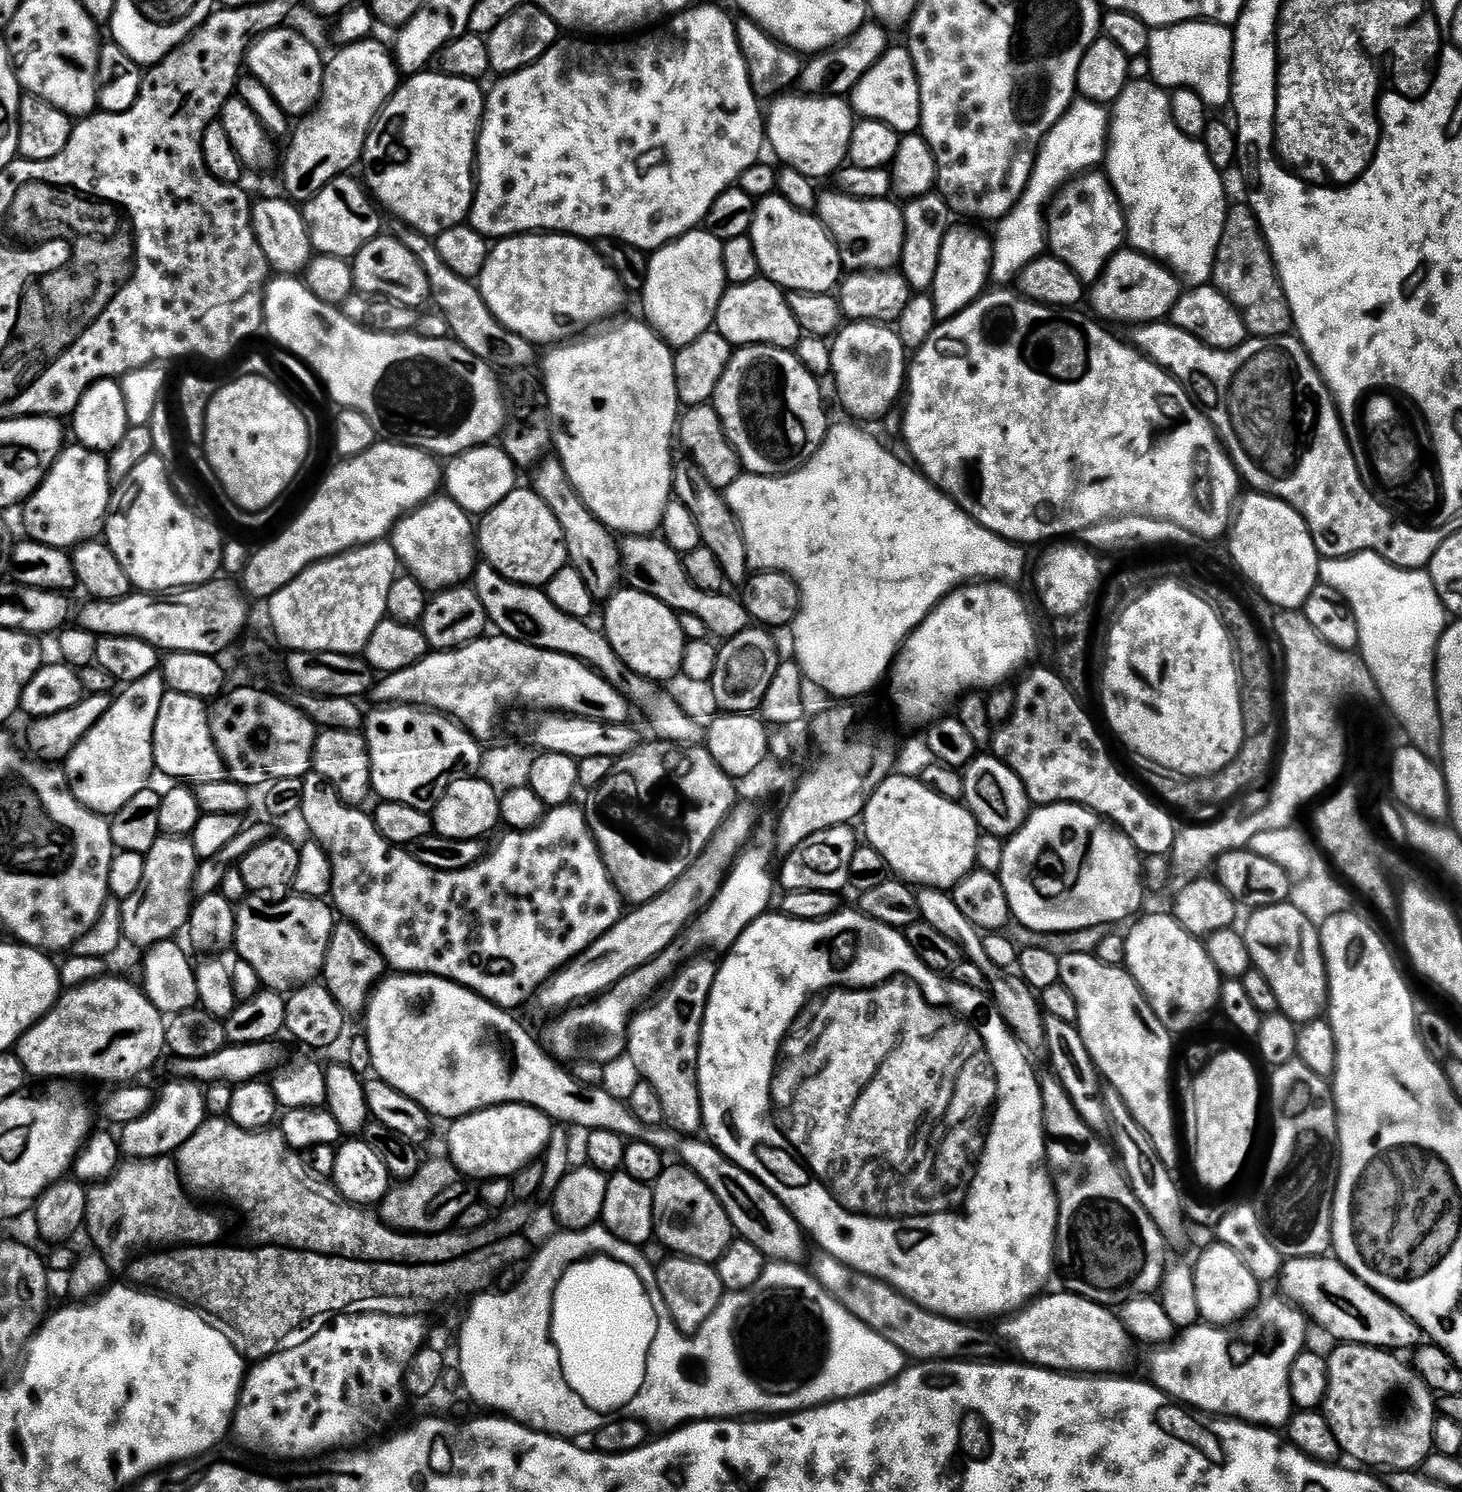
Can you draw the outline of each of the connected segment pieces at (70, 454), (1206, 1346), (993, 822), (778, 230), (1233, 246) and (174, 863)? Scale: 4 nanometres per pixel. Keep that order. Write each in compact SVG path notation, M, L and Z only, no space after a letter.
M77 443L65 447L35 492L23 501L23 535L39 544L65 550L97 539L104 531L104 520L108 516L108 503L114 487L108 476L108 459L105 453L95 452Z
M1272 1308L1268 1313L1259 1312L1247 1321L1249 1324L1245 1328L1213 1326L1201 1322L1193 1328L1183 1329L1175 1342L1153 1351L1156 1353L1152 1356L1151 1383L1155 1384L1165 1397L1197 1413L1207 1414L1212 1418L1243 1420L1246 1424L1255 1424L1261 1428L1283 1429L1294 1415L1290 1394L1290 1370L1294 1358L1298 1358L1298 1354L1305 1351L1306 1344L1302 1333L1288 1332L1286 1309Z
M977 755L963 769L963 801L987 835L990 833L1007 838L1023 826L1032 810L1032 803L1024 783L1010 770L1008 764L995 755L987 755Z
M781 194L759 197L750 233L754 254L758 254L760 276L789 292L831 293L839 285L845 271L838 246L819 215L795 208Z
M1233 203L1229 207L1211 283L1244 315L1244 324L1253 337L1286 336L1293 331L1292 311L1280 284L1272 252L1264 241L1260 223L1247 203Z
M163 834L156 839L154 846L150 846L144 858L142 884L134 894L121 901L122 933L127 941L130 939L140 946L144 945L144 948L150 948L159 942L177 937L176 934L187 927L194 903L193 887L199 863L191 839Z

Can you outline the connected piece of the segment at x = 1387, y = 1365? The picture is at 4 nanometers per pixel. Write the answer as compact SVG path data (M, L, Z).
M1343 1342L1337 1343L1335 1347L1336 1349L1333 1350L1332 1356L1329 1355L1327 1357L1328 1395L1324 1398L1322 1411L1324 1415L1327 1416L1330 1426L1334 1430L1334 1438L1338 1438L1341 1453L1343 1453L1345 1457L1353 1456L1353 1458L1360 1463L1357 1465L1367 1466L1369 1469L1388 1468L1387 1470L1391 1470L1392 1472L1410 1472L1419 1469L1434 1452L1434 1441L1436 1438L1434 1426L1438 1419L1437 1401L1436 1404L1432 1401L1432 1399L1434 1399L1433 1393L1420 1377L1420 1373L1416 1371L1415 1367L1408 1365L1407 1368L1407 1366L1396 1357L1399 1355L1393 1354L1391 1351L1383 1348L1372 1348L1369 1344L1345 1344Z

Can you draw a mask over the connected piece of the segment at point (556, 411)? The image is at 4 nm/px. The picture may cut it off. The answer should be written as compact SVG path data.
M640 318L628 320L601 336L591 336L553 347L544 360L542 387L552 421L554 452L584 505L609 530L624 532L625 537L651 536L660 532L666 506L674 496L672 444L674 448L682 411L674 374L674 349Z

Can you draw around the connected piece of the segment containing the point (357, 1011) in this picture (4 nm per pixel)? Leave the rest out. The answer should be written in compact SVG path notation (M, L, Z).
M337 923L332 932L330 946L326 950L322 982L334 994L334 1002L344 1012L345 1017L363 1017L368 1010L368 1001L376 991L377 984L385 979L386 965L382 954L361 934L354 925Z

